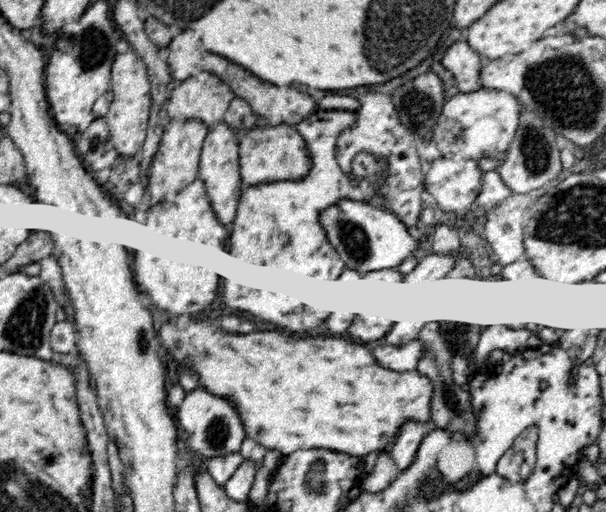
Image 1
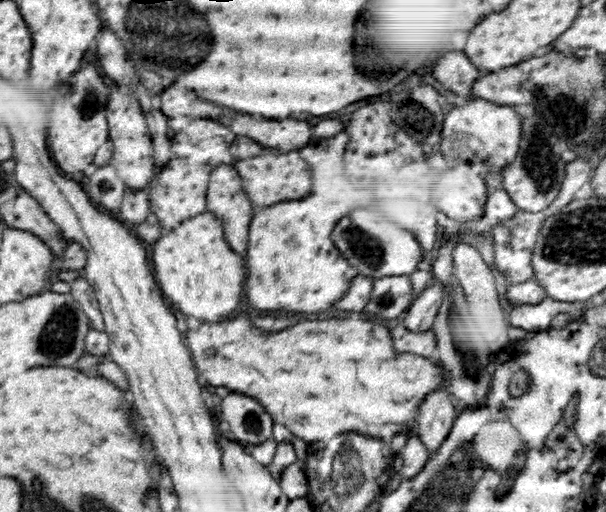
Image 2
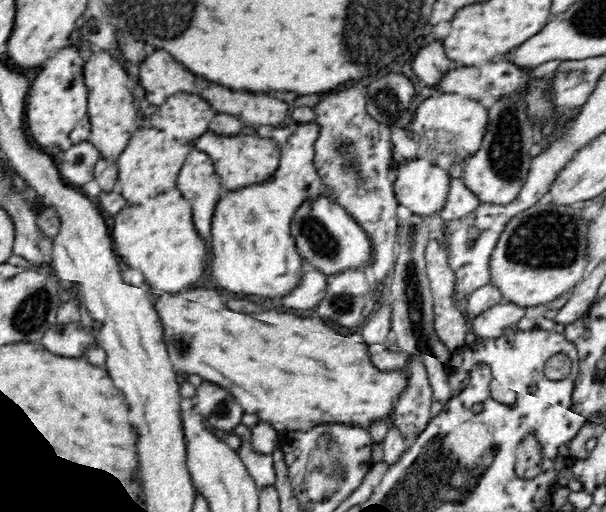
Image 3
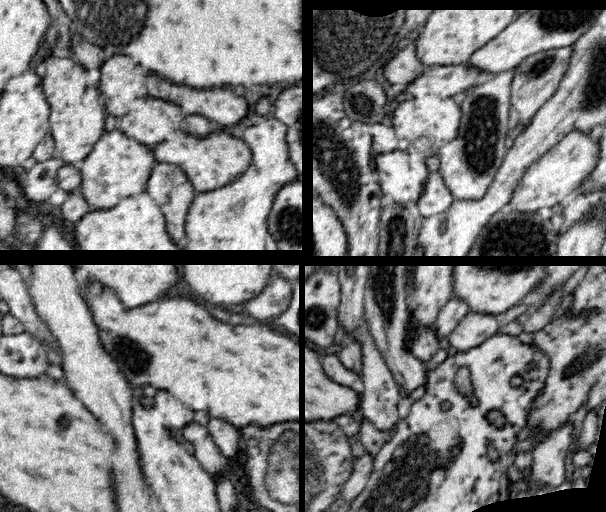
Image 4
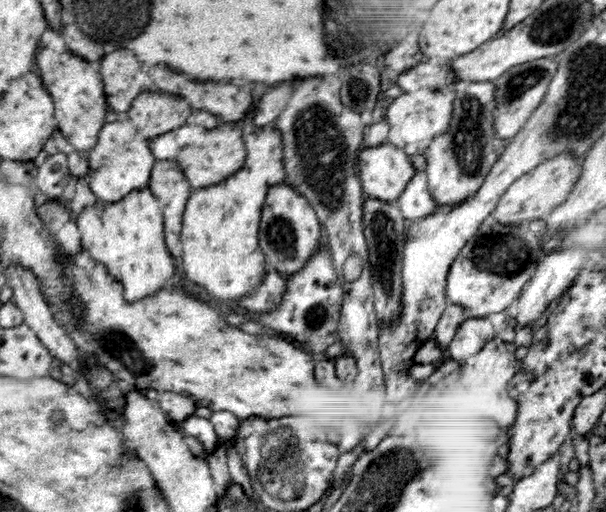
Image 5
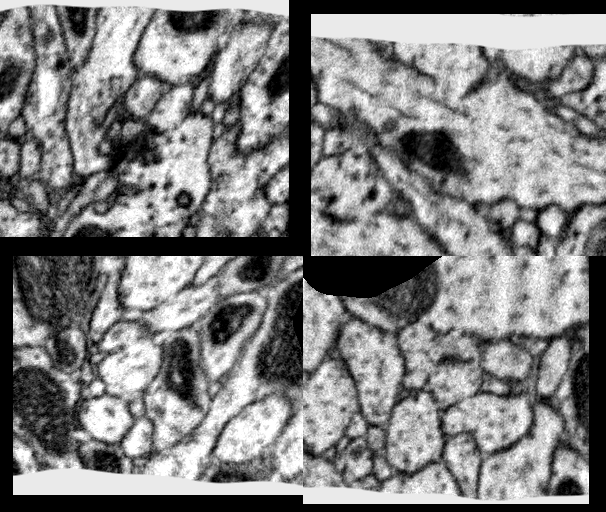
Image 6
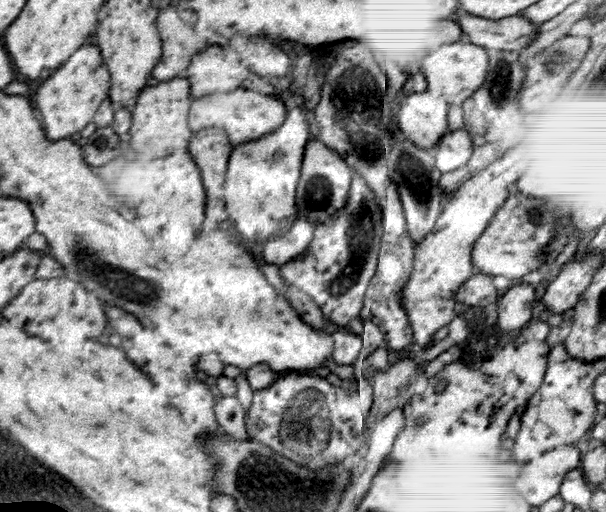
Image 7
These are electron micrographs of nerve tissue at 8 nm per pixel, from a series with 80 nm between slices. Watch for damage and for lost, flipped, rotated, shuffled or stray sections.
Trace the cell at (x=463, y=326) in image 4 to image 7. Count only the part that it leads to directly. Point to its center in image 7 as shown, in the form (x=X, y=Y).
(x=515, y=307)

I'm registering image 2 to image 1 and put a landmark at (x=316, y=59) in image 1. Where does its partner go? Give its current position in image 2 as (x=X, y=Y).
(x=314, y=92)

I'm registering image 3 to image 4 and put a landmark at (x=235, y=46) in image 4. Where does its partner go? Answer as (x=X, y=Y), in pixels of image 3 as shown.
(x=275, y=45)

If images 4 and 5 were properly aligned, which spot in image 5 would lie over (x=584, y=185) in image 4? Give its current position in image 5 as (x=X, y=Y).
(x=584, y=196)

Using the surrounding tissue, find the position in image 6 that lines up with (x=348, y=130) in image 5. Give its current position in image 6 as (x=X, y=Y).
(x=68, y=393)

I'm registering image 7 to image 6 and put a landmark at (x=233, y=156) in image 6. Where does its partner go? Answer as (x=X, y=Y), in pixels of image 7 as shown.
(x=575, y=352)

